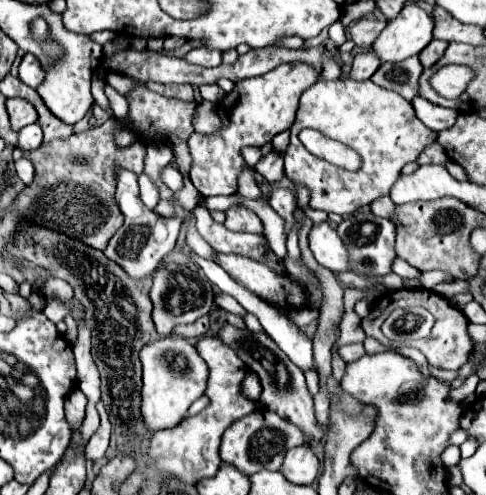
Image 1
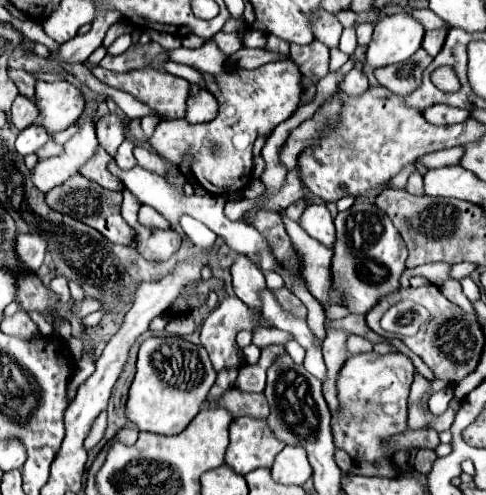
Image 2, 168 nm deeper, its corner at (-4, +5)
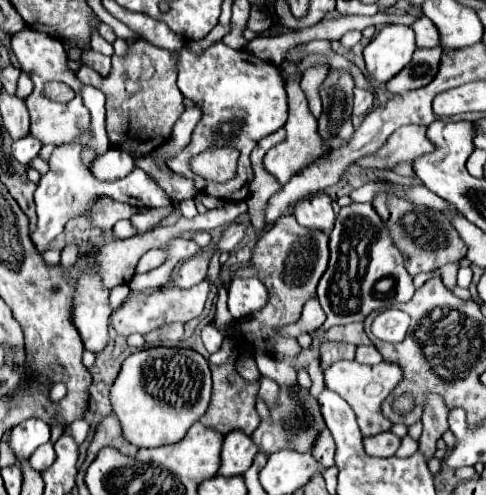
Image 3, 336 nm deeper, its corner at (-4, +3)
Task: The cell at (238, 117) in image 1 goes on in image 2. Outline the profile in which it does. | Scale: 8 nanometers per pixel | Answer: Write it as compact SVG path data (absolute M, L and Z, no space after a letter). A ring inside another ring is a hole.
M291 59L273 61L261 65L253 71L233 69L225 75L213 77L205 75L205 89L211 91L219 101L219 115L205 125L189 124L185 119L163 120L153 131L151 147L171 159L181 159L183 153L195 157L191 167L195 179L213 193L211 185L217 189L232 189L237 191L233 181L241 179L238 185L245 185L245 179L251 177L253 163L253 141L257 137L269 135L281 121L289 119L299 107L299 97L303 93L303 75ZM213 145L217 151L213 151ZM233 187L233 188L231 188Z

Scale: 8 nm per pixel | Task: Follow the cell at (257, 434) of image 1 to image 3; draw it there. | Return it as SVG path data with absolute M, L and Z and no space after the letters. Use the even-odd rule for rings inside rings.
M241 431L227 433L223 439L223 449L221 449L219 473L223 477L243 475L251 467L257 451L259 449L257 449L257 445L253 445L249 435L245 435Z

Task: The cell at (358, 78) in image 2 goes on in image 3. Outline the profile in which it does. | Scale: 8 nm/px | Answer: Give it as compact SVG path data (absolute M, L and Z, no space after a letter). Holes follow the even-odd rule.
M355 89L355 105L353 105L353 115L367 115L373 109L373 95L363 89Z

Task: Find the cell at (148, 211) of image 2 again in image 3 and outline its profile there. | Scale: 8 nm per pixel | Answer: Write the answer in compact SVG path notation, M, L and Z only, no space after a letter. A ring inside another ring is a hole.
M119 221L115 227L113 227L113 237L115 239L125 239L125 237L131 237L135 235L135 229L131 227L129 221Z

